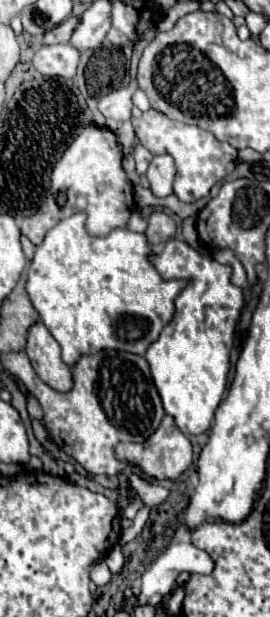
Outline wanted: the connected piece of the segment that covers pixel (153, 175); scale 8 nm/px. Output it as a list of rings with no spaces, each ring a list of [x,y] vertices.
[[[169,155],[153,157],[147,179],[151,183],[151,191],[157,197],[167,197],[173,193],[173,179],[175,179],[175,163]]]

